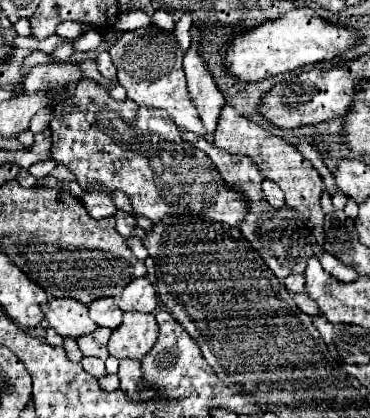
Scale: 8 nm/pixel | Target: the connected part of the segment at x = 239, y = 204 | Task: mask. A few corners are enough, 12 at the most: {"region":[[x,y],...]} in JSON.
{"region":[[91,78],[53,106],[51,158],[151,222],[239,226],[245,194],[165,110]]}

